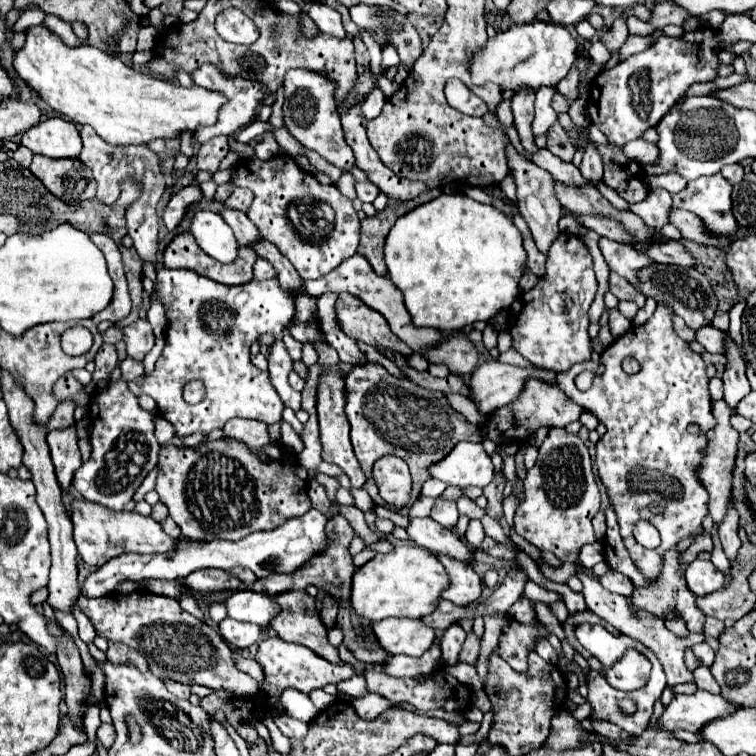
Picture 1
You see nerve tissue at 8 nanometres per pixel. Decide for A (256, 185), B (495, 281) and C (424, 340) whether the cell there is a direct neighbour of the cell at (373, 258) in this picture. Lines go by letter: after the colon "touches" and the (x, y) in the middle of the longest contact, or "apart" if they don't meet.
A: touches (358, 236)
B: touches (393, 225)
C: touches (370, 265)

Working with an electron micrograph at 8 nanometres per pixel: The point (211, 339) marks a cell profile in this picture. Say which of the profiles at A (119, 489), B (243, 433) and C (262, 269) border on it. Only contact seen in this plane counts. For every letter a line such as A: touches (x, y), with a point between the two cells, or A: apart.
A: touches (131, 390)
B: touches (245, 418)
C: touches (265, 279)

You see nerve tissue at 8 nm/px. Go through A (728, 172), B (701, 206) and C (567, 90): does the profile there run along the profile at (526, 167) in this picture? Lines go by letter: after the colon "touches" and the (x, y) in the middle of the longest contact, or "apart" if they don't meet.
A: apart
B: apart
C: apart

